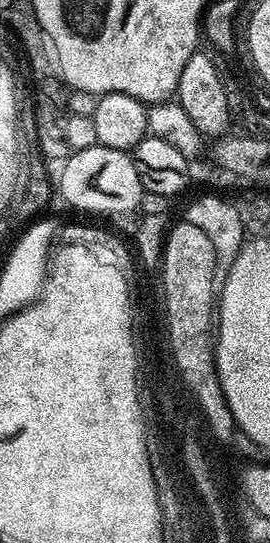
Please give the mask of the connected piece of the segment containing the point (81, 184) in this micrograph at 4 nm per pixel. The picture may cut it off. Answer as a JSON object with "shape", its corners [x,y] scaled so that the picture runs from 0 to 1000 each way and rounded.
{"shape":[[[374,265],[267,280],[237,295],[211,348],[270,381],[344,392],[478,392],[500,387],[537,363],[519,319],[489,287],[467,280]]]}

